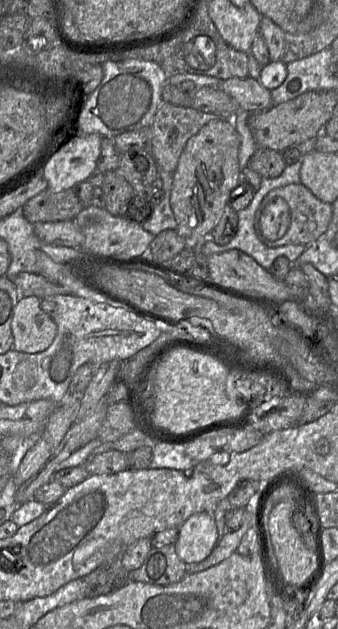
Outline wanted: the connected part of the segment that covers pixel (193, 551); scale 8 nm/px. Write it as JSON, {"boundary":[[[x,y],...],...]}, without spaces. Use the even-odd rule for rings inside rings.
{"boundary":[[[199,512],[190,516],[179,528],[174,543],[178,557],[186,564],[207,559],[218,542],[218,527],[212,513]]]}

